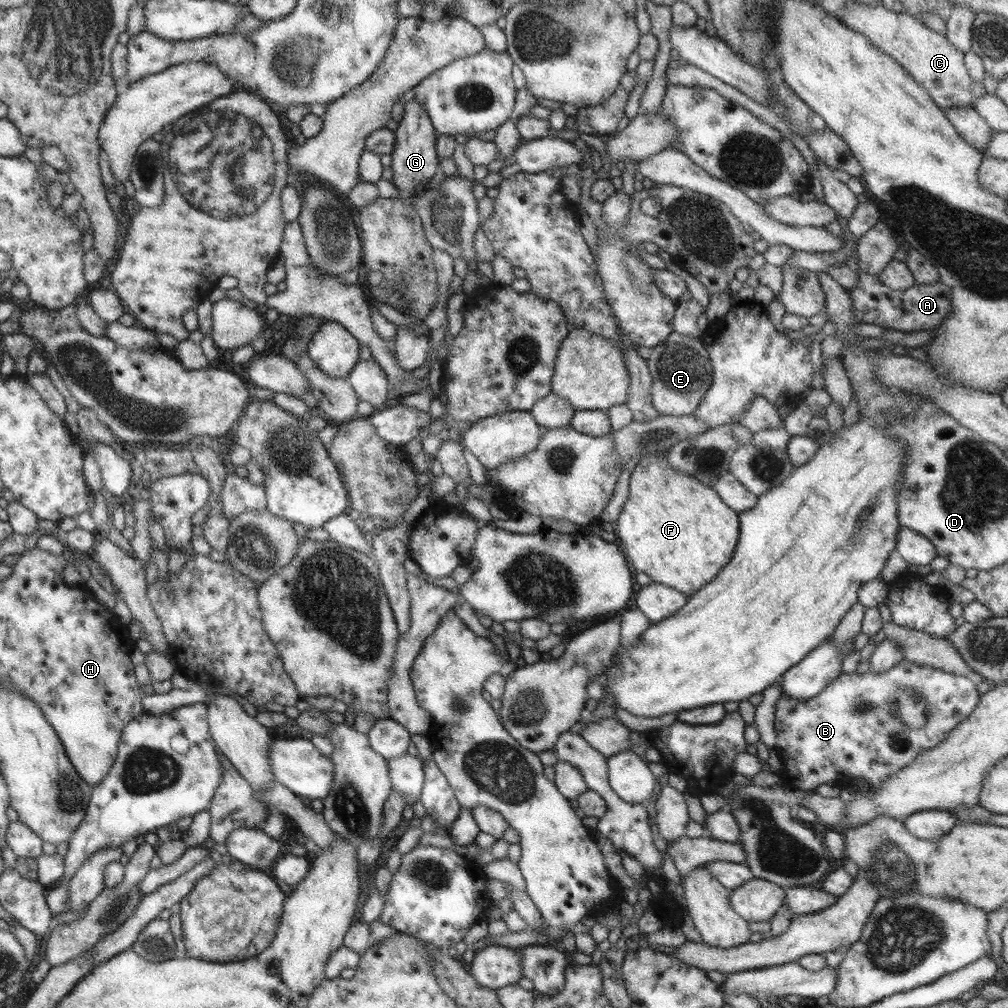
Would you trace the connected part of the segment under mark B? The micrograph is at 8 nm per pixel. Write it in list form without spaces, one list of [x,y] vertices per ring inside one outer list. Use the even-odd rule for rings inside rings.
[[[906,659],[884,672],[869,670],[863,674],[857,671],[842,673],[814,698],[800,700],[782,694],[775,704],[776,718],[774,729],[776,729],[777,737],[776,751],[783,760],[783,770],[788,774],[788,778],[792,778],[792,784],[794,784],[796,789],[811,791],[812,789],[818,788],[820,784],[828,784],[828,782],[834,782],[841,786],[850,786],[855,780],[860,780],[860,778],[864,778],[864,780],[868,782],[870,789],[877,788],[877,786],[881,786],[891,774],[896,774],[899,770],[902,770],[905,766],[914,762],[914,759],[924,754],[926,750],[931,750],[932,747],[942,743],[942,741],[946,741],[946,738],[950,735],[950,731],[954,730],[955,726],[958,726],[961,722],[963,723],[964,720],[970,716],[970,713],[978,706],[980,699],[981,694],[970,677],[950,674],[944,670],[938,670],[938,668],[931,666],[924,666]]]

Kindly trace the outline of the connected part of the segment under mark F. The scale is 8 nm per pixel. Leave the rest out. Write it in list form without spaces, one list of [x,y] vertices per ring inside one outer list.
[[[666,454],[647,455],[630,474],[628,499],[622,507],[615,525],[619,547],[626,553],[628,564],[634,571],[646,573],[653,583],[670,586],[678,593],[692,597],[730,562],[740,537],[739,514],[727,506],[710,488],[668,465]]]

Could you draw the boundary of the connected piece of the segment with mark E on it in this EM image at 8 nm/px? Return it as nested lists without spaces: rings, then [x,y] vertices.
[[[672,331],[668,338],[652,348],[647,363],[653,378],[651,395],[659,414],[684,416],[697,410],[713,383],[713,366],[707,345],[702,338]]]

